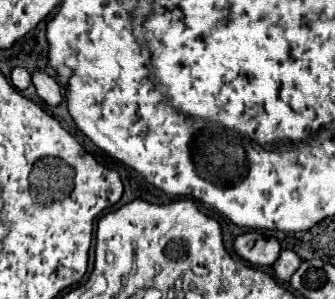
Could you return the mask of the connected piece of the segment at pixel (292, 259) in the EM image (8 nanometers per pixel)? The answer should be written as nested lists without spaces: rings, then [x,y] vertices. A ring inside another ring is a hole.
[[[282,250],[280,258],[274,262],[274,274],[276,274],[280,280],[288,282],[288,280],[292,278],[292,274],[298,270],[300,264],[302,264],[302,260],[300,260],[300,256],[298,256],[296,252],[292,252],[292,250]]]

